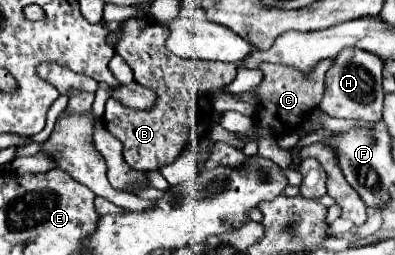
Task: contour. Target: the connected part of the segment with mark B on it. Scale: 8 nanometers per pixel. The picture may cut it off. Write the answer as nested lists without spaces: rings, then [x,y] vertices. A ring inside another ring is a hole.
[[[128,20],[124,24],[124,36],[116,46],[116,52],[134,70],[134,80],[156,92],[156,102],[150,110],[125,107],[112,97],[105,104],[104,128],[122,142],[124,156],[134,170],[146,172],[174,162],[188,142],[194,114],[186,114],[186,110],[196,110],[198,88],[200,94],[206,94],[208,90],[228,86],[238,70],[232,62],[182,60],[164,46],[166,36],[166,26],[150,24],[146,20]]]

